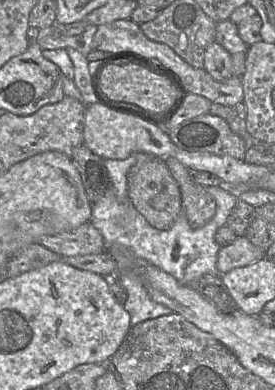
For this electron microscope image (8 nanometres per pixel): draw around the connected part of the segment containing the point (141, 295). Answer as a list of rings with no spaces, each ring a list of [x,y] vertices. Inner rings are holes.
[[[124,272],[119,274],[119,279],[127,292],[127,300],[123,307],[130,315],[131,327],[143,321],[173,313],[170,308],[151,299],[137,273]]]

